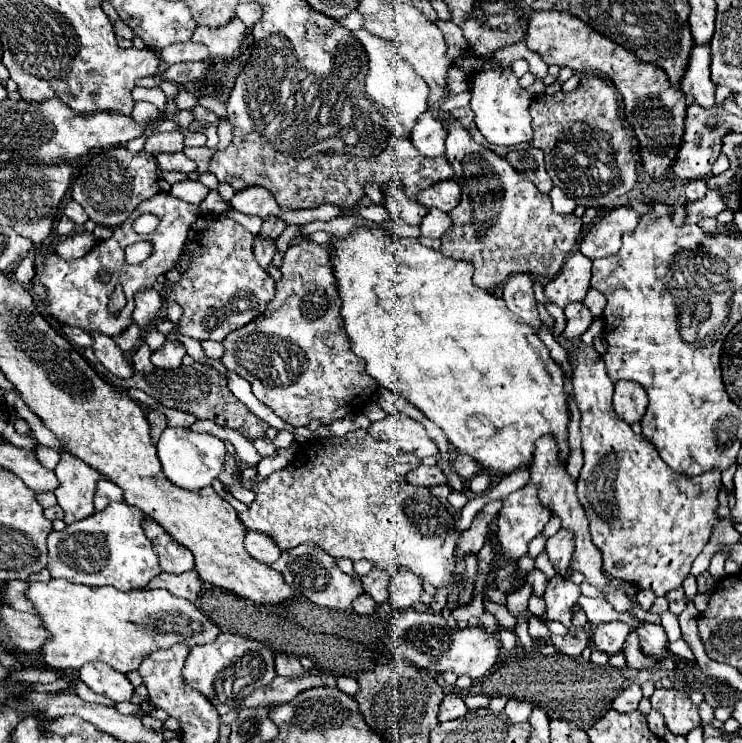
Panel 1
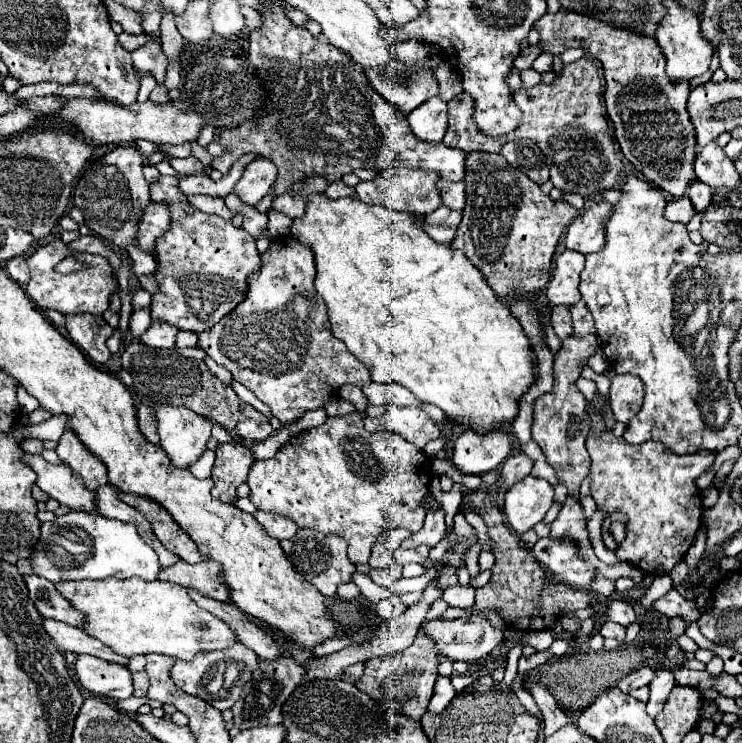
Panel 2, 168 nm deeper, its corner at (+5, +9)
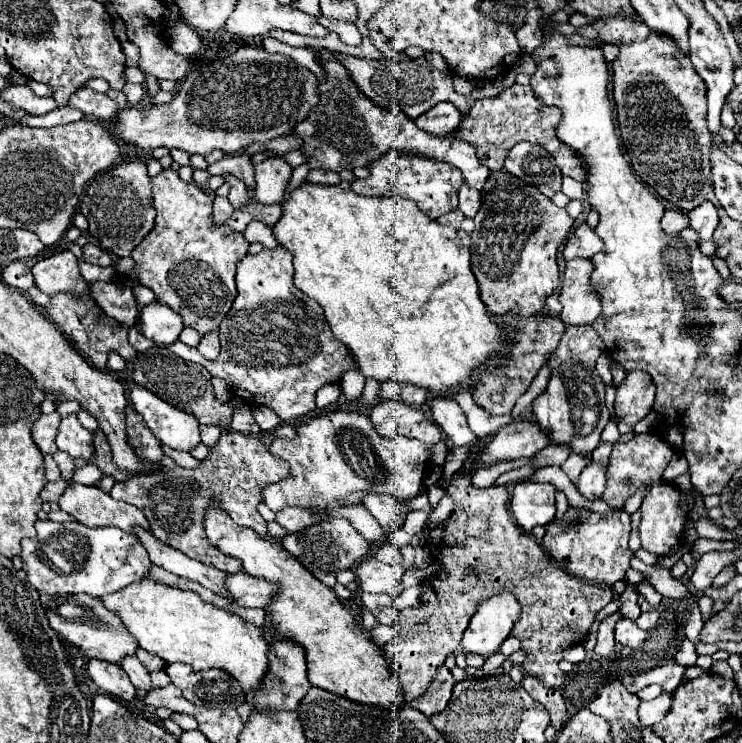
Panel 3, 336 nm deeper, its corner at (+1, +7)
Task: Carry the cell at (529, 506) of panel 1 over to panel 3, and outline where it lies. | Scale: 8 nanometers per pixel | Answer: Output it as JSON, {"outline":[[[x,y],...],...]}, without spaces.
{"outline":[[[518,483],[512,489],[512,513],[516,523],[524,531],[532,531],[536,525],[546,525],[554,519],[554,493],[550,483]]]}

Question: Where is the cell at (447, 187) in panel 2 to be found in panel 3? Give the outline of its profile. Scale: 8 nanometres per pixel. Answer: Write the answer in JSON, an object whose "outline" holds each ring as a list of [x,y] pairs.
{"outline":[[[462,185],[460,191],[458,191],[458,197],[460,197],[458,209],[466,217],[474,217],[474,213],[478,213],[478,209],[480,209],[480,191],[470,189],[468,185]]]}

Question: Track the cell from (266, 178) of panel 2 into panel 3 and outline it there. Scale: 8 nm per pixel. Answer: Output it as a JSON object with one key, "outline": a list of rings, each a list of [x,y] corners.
{"outline":[[[270,157],[258,163],[254,199],[262,205],[280,203],[284,197],[284,187],[290,179],[290,173],[292,173],[292,167],[280,157]]]}

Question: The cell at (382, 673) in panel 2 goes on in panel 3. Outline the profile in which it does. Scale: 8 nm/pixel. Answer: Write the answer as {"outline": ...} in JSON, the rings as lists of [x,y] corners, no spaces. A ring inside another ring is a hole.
{"outline":[[[468,475],[454,477],[446,481],[446,493],[454,499],[454,515],[448,517],[444,523],[440,523],[432,531],[424,531],[426,543],[430,547],[432,557],[442,565],[442,571],[428,575],[422,579],[422,599],[420,599],[420,609],[404,609],[400,611],[396,619],[396,629],[398,635],[384,647],[386,659],[390,661],[390,667],[402,681],[404,689],[404,701],[412,703],[414,699],[422,697],[430,683],[436,677],[438,667],[444,663],[444,659],[454,653],[460,647],[462,633],[474,615],[476,607],[486,601],[486,597],[494,597],[498,593],[512,593],[518,603],[522,605],[520,617],[514,623],[512,635],[520,639],[522,649],[526,651],[526,661],[522,669],[540,679],[546,687],[560,687],[566,679],[566,673],[558,669],[558,661],[562,659],[562,649],[582,643],[588,635],[588,629],[596,617],[596,613],[606,607],[612,601],[612,591],[606,585],[590,585],[588,581],[570,577],[566,571],[562,571],[550,557],[546,557],[546,551],[532,539],[530,533],[522,533],[518,525],[514,525],[514,519],[508,513],[508,491],[506,487],[488,487],[488,489],[478,489],[472,487]],[[426,621],[428,629],[420,633],[412,633],[414,623]]]}

